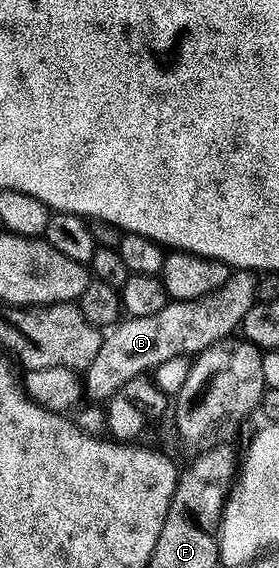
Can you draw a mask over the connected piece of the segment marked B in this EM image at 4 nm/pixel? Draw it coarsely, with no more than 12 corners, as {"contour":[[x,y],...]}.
{"contour":[[250,271],[199,300],[126,317],[83,371],[109,397],[159,364],[230,337],[255,304]]}

